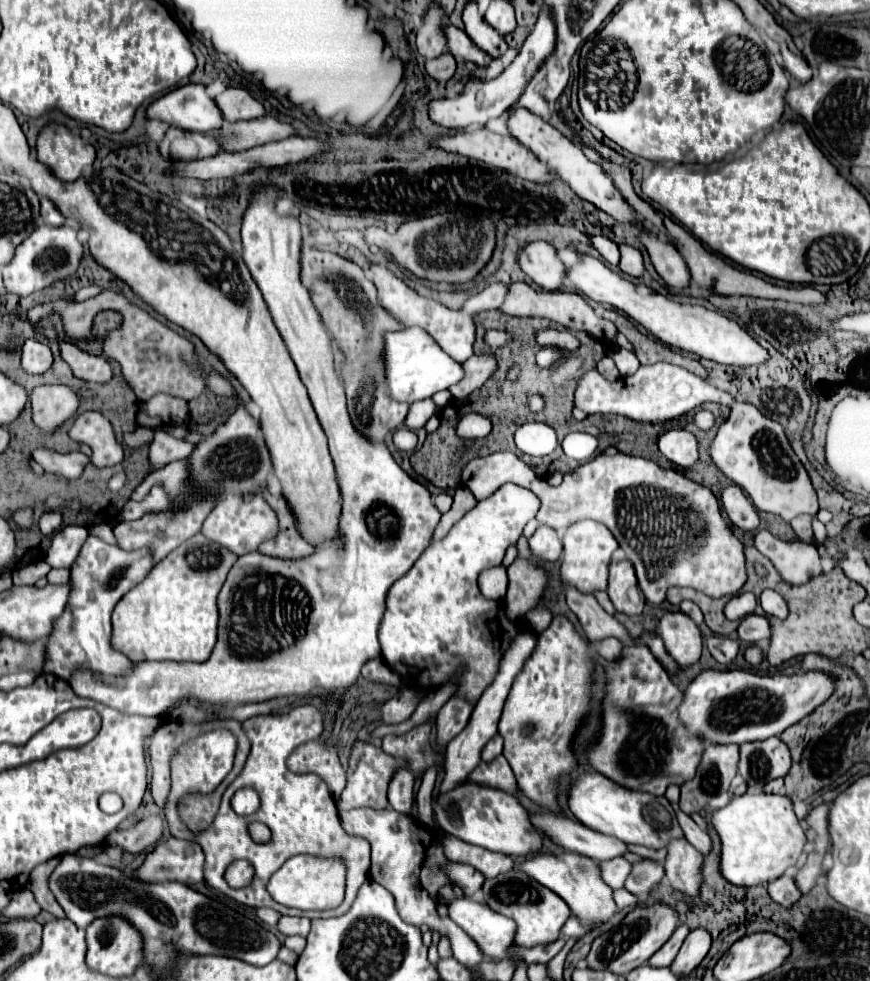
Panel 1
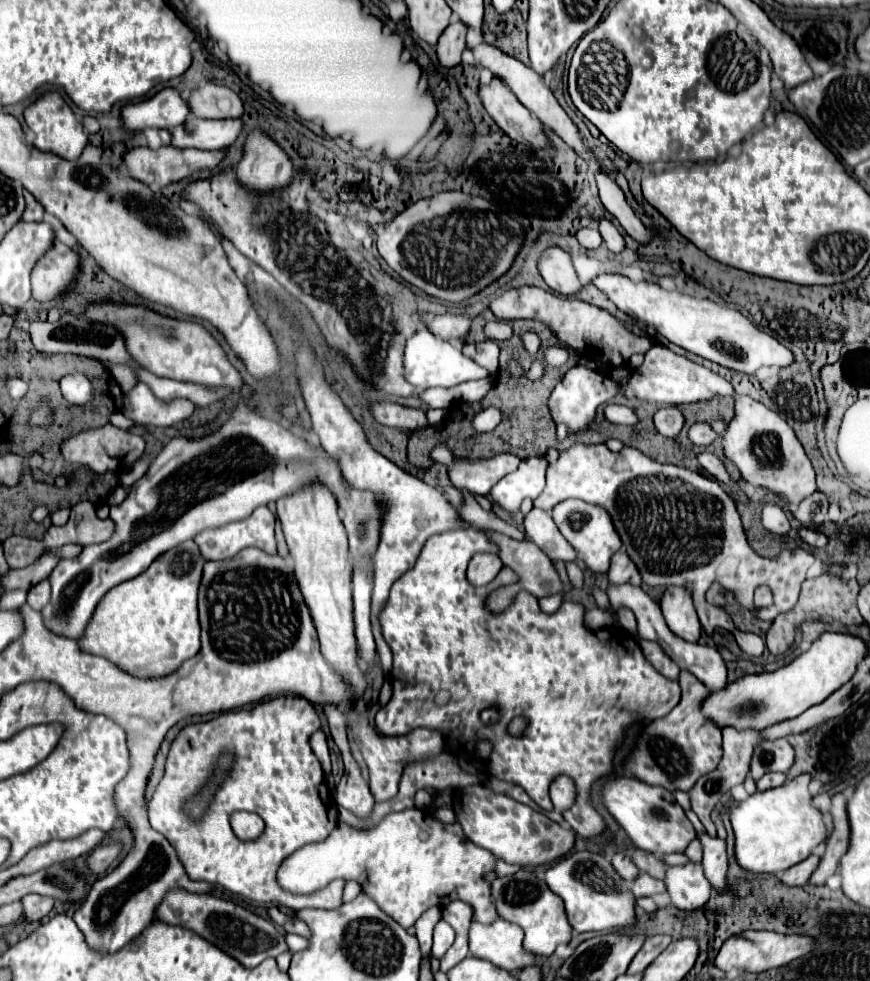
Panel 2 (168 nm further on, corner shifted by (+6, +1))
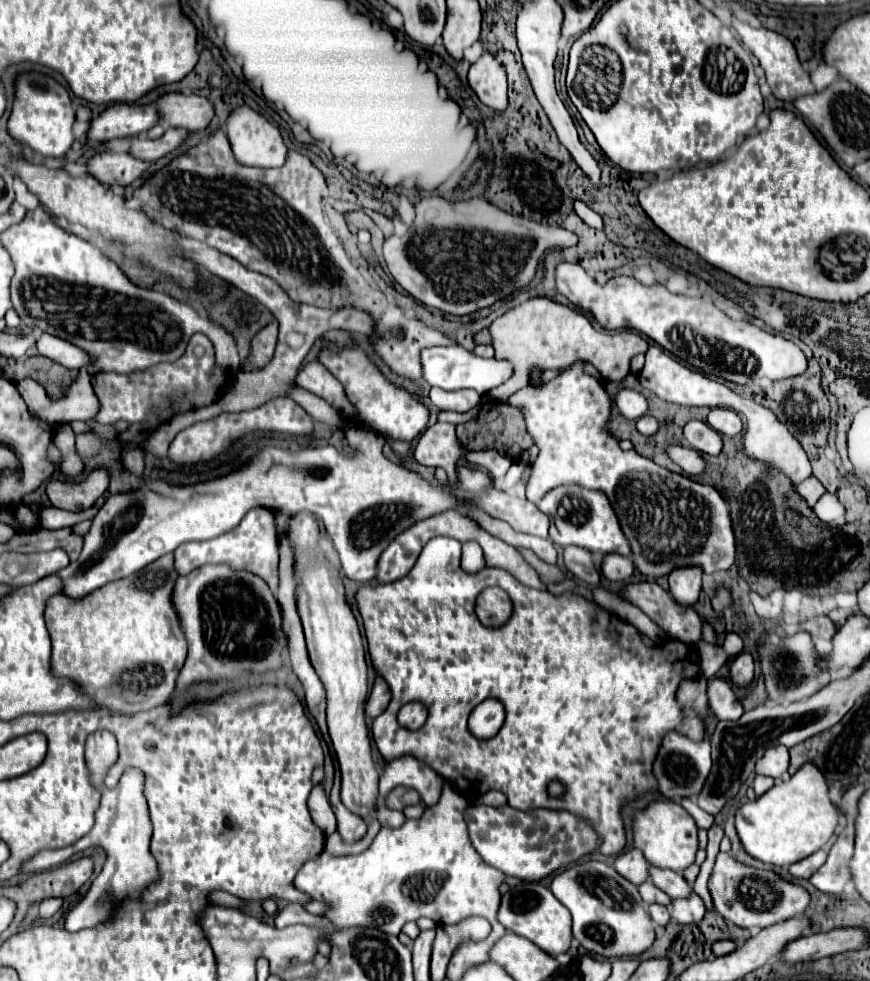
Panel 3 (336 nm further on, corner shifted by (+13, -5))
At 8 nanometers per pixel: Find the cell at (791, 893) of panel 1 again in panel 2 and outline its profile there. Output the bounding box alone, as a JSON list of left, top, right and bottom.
[778,855,820,887]

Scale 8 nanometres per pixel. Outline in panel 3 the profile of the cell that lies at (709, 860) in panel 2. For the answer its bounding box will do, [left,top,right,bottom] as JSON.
[709,853,811,933]

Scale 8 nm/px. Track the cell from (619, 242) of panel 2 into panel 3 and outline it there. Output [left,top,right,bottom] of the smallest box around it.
[573,201,603,229]

